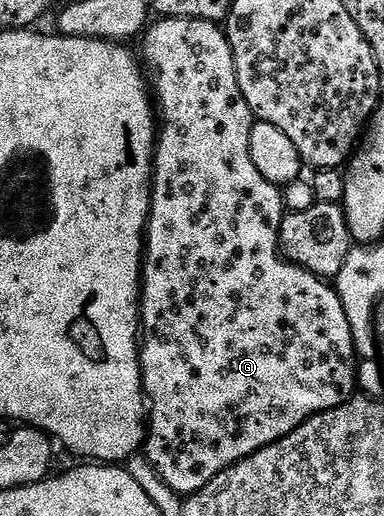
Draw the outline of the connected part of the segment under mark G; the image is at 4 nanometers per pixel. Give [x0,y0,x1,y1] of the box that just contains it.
[140,17,356,495]

